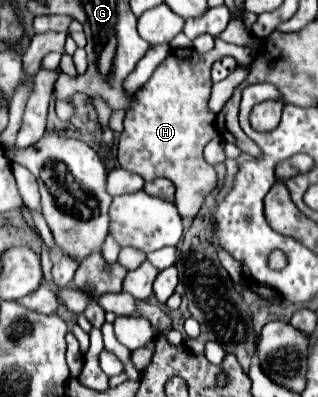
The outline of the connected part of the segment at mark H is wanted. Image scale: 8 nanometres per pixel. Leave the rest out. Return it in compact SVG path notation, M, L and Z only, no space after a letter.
M216 40L216 46L208 54L198 54L192 48L186 50L172 50L166 60L154 70L152 78L134 94L132 106L128 108L128 114L124 118L124 132L118 138L118 162L124 170L132 170L134 174L140 174L144 180L154 180L154 178L170 178L176 186L176 208L182 218L194 218L206 198L216 188L216 172L214 168L204 160L202 150L204 146L218 136L214 120L216 116L208 110L208 98L210 98L210 68L212 64L222 58L222 56L232 56L236 62L252 62L254 60L254 50L248 46L234 46L226 44L222 40Z

